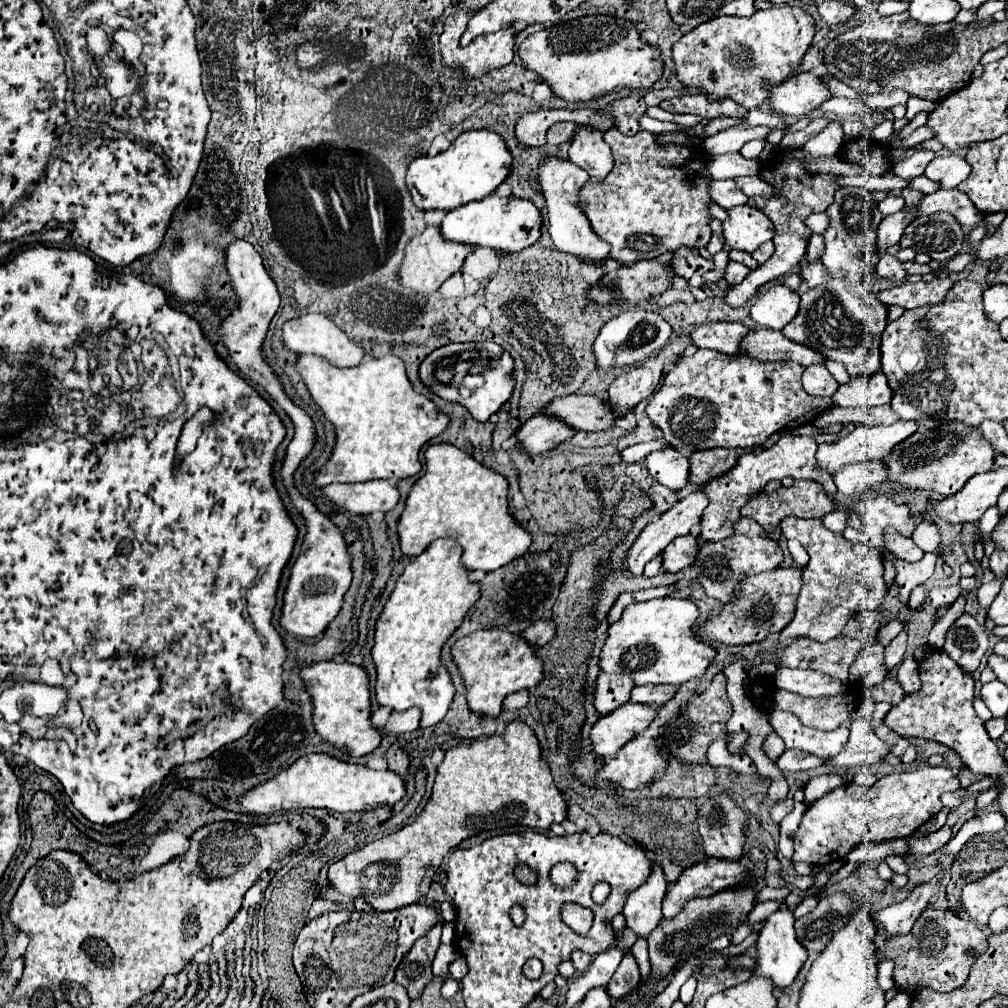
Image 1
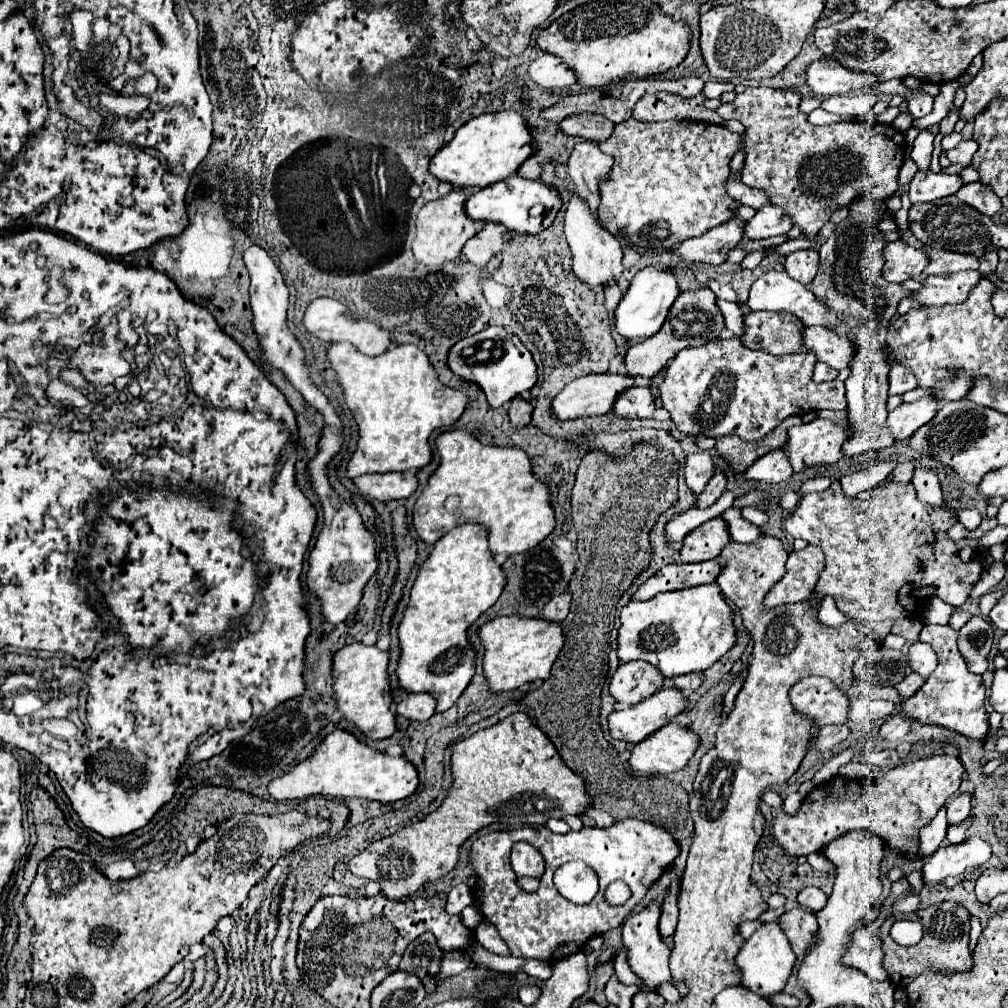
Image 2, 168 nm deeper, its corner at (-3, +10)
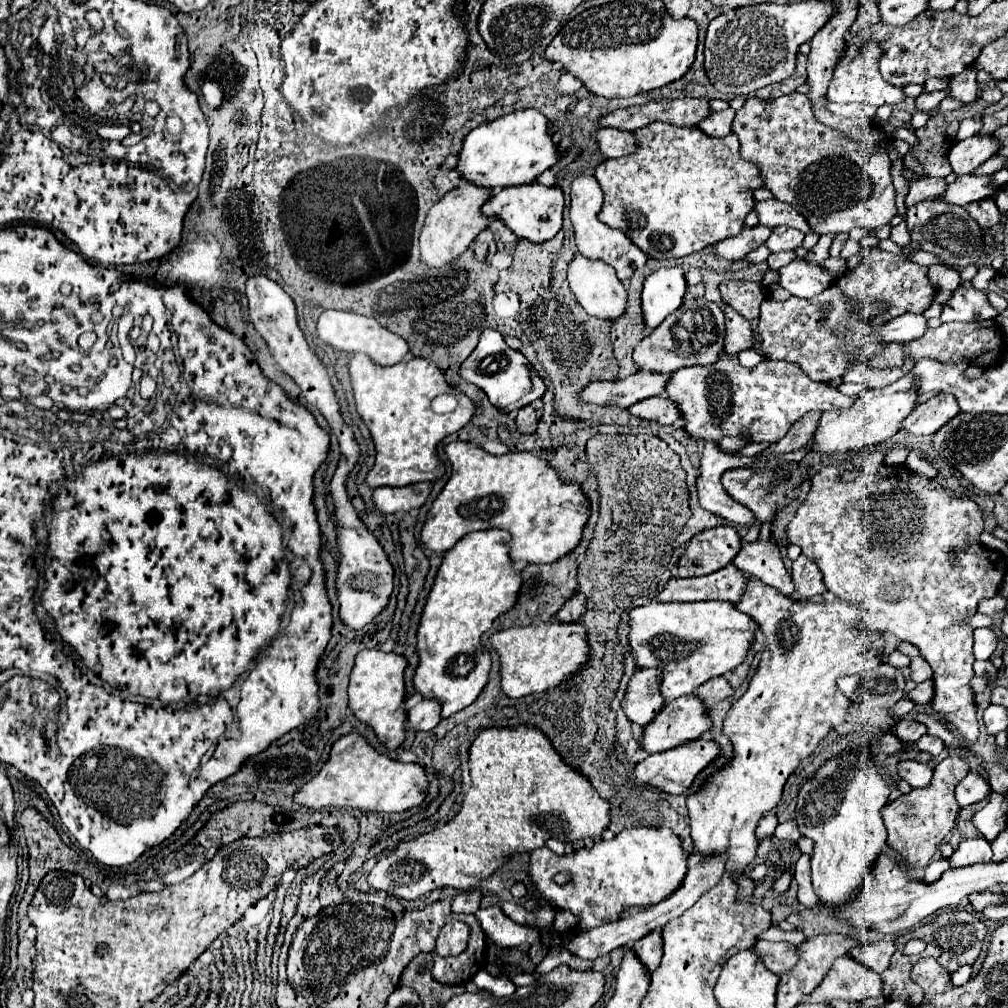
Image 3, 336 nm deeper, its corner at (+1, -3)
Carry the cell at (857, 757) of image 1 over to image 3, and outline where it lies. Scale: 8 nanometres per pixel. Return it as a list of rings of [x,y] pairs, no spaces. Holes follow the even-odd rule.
[[[901,719],[901,721],[895,725],[895,735],[897,735],[901,741],[917,741],[917,739],[921,739],[925,733],[927,733],[927,727],[925,727],[923,723],[913,721],[913,719]]]

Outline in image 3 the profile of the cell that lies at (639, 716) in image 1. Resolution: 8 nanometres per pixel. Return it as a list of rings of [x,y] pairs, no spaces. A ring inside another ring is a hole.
[[[691,693],[687,697],[679,697],[679,699],[673,699],[669,703],[665,703],[661,713],[649,725],[645,725],[641,747],[647,749],[647,753],[661,753],[661,751],[685,745],[687,741],[699,739],[701,735],[709,733],[711,727],[713,727],[713,723],[711,723],[705,701],[701,697],[697,697],[695,693]]]

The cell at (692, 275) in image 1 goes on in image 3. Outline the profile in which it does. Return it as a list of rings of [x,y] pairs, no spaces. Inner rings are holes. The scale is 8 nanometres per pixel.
[[[723,305],[723,311],[727,315],[727,339],[725,339],[725,353],[737,355],[741,349],[753,349],[757,339],[753,333],[753,327],[747,319],[743,319],[737,311],[733,311],[729,305]]]

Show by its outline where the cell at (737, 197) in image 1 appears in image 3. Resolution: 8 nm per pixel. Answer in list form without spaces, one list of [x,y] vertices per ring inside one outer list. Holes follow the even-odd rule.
[[[777,199],[763,201],[755,205],[755,211],[759,215],[761,225],[767,225],[767,227],[789,225],[803,233],[811,233],[811,225],[807,223],[807,219],[803,219],[803,215],[799,215],[799,211],[795,211],[795,207],[791,207],[789,203],[783,203]]]

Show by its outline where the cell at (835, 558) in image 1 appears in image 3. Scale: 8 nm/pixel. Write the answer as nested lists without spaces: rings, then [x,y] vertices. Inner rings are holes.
[[[867,449],[867,451],[859,451],[857,453],[857,463],[853,459],[849,461],[843,461],[839,465],[827,465],[823,467],[813,479],[811,479],[811,489],[805,497],[805,501],[799,505],[793,521],[789,523],[787,527],[787,533],[785,533],[785,539],[789,543],[795,543],[803,549],[803,555],[807,555],[811,561],[817,563],[817,567],[821,569],[823,573],[823,579],[825,579],[825,585],[829,589],[829,593],[833,593],[835,597],[843,599],[843,601],[849,601],[849,603],[857,603],[861,605],[867,615],[865,615],[865,623],[867,623],[867,629],[869,631],[881,631],[881,633],[893,633],[895,637],[899,637],[901,641],[909,641],[911,645],[915,645],[919,651],[921,651],[921,657],[933,667],[933,683],[935,683],[935,697],[933,697],[933,707],[937,713],[945,715],[945,719],[957,729],[957,733],[965,739],[965,741],[975,741],[979,737],[979,725],[977,725],[977,707],[975,707],[975,695],[969,687],[969,681],[971,677],[975,675],[973,673],[973,627],[969,627],[967,619],[971,615],[977,613],[977,605],[983,601],[983,599],[989,599],[989,597],[995,597],[999,593],[999,587],[1001,587],[1001,581],[1007,573],[1007,557],[999,551],[991,551],[987,547],[981,545],[979,541],[979,535],[983,533],[983,527],[985,527],[985,515],[981,513],[979,505],[971,499],[957,499],[957,497],[951,497],[935,479],[929,479],[929,477],[923,477],[919,473],[913,473],[911,469],[907,469],[905,465],[885,465],[885,451],[883,449]],[[857,465],[861,467],[861,475],[859,479],[855,481],[849,481],[849,483],[843,483],[841,477],[843,473],[847,471],[853,471],[857,469]]]

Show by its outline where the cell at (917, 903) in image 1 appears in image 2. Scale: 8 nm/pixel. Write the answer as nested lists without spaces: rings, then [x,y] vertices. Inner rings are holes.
[[[967,838],[961,844],[941,846],[931,858],[925,860],[923,884],[927,890],[937,890],[943,878],[963,874],[967,868],[985,868],[991,858],[991,844],[983,838]]]

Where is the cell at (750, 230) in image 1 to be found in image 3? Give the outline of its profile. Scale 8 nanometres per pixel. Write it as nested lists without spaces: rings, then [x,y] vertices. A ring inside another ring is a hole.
[[[779,225],[779,227],[773,227],[773,233],[771,237],[765,241],[765,245],[773,251],[773,253],[779,253],[779,251],[795,251],[803,245],[803,239],[805,235],[793,227],[787,227],[787,225]]]

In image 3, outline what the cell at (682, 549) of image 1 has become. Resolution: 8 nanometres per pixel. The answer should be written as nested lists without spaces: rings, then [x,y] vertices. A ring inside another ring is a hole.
[[[731,525],[711,527],[689,539],[677,569],[679,577],[701,577],[729,565],[741,547],[741,535]]]

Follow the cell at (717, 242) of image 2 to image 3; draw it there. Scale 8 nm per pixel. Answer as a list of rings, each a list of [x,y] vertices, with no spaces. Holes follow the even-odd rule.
[[[763,225],[745,227],[739,235],[713,245],[713,253],[717,253],[719,257],[725,257],[727,261],[743,259],[747,253],[763,245],[767,241],[767,235],[771,235],[769,227],[763,227]]]

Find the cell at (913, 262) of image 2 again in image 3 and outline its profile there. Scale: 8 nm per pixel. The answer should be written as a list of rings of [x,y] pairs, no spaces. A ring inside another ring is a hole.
[[[871,247],[865,251],[865,261],[857,269],[849,269],[843,277],[837,277],[817,297],[789,297],[787,301],[765,299],[759,317],[759,345],[767,359],[797,363],[813,381],[829,383],[843,377],[843,371],[847,371],[847,359],[851,359],[855,351],[875,355],[875,351],[885,347],[877,333],[883,323],[907,311],[927,311],[933,297],[935,287],[927,277],[927,267],[913,263],[901,253],[895,255]],[[855,303],[863,305],[863,313],[855,309]],[[867,315],[871,317],[871,323],[867,321]]]

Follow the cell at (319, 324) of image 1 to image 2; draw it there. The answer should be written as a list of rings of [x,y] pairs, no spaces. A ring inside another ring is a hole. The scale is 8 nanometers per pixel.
[[[317,298],[305,310],[303,328],[307,332],[311,332],[313,336],[317,336],[319,340],[325,340],[325,342],[349,342],[349,344],[353,344],[357,350],[361,350],[367,356],[379,356],[379,354],[383,354],[387,350],[387,346],[391,344],[389,332],[377,328],[373,322],[355,320],[355,318],[351,318],[345,312],[347,310],[345,310],[345,306],[341,302],[337,302],[333,298]]]

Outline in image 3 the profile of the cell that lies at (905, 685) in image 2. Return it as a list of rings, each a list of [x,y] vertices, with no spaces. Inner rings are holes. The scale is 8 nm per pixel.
[[[933,679],[917,685],[917,687],[909,693],[909,699],[913,699],[917,705],[925,705],[925,703],[931,703],[931,695],[935,695]]]

